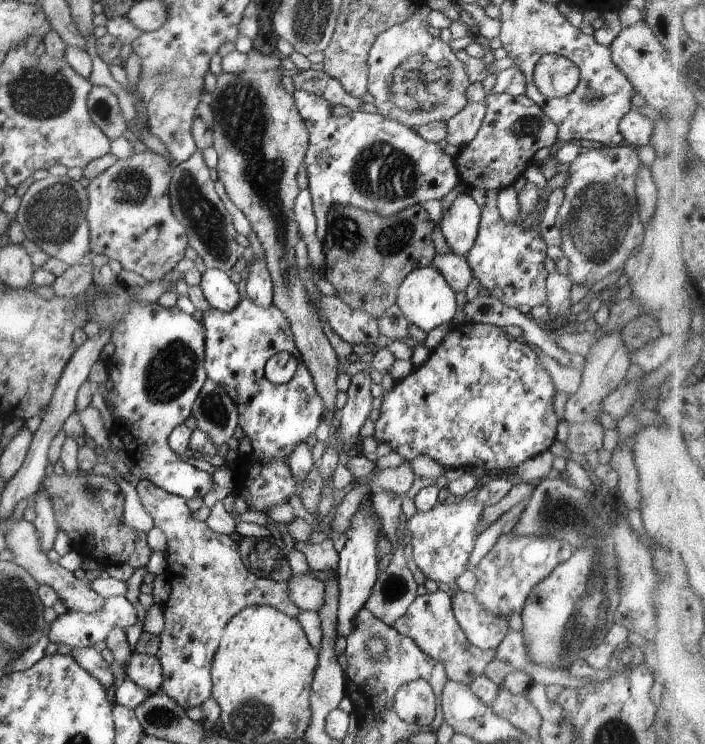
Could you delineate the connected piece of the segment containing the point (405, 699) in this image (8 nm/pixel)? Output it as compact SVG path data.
M413 680L395 691L393 709L408 724L430 725L436 710L436 696L425 680Z

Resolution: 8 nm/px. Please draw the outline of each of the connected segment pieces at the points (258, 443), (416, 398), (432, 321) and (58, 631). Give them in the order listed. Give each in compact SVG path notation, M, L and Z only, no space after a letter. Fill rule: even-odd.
M240 300L232 312L220 312L209 306L203 312L201 323L205 332L207 378L222 386L236 403L238 426L250 438L254 462L282 460L286 463L294 452L292 448L316 432L325 408L282 313L273 308L263 311L254 303ZM282 350L296 358L297 369L288 383L275 385L266 379L264 365Z
M464 323L452 326L450 332L444 336L441 343L430 350L429 358L420 366L414 368L410 376L404 380L396 381L394 386L383 392L379 418L374 422L373 437L379 444L388 444L400 461L411 461L418 456L428 456L434 462L438 462L445 469L464 468L474 469L478 466L484 468L486 474L492 470L510 470L522 464L528 458L538 456L544 451L554 450L557 447L555 440L558 417L554 410L554 396L556 389L550 374L538 360L538 350L528 343L508 339L509 334L502 328L484 323Z
M430 265L415 268L404 280L397 290L397 302L402 314L406 316L410 325L418 326L420 330L428 333L440 324L452 325L452 318L458 312L456 293L446 279Z
M109 596L104 602L104 608L94 614L84 612L66 611L50 624L48 637L54 644L66 644L72 648L93 647L96 642L106 640L112 628L128 628L137 622L136 608L125 596Z

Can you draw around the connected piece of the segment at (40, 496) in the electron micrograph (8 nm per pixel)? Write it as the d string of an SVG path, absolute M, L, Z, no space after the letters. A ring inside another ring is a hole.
M40 488L33 497L32 507L36 511L36 516L32 520L32 524L35 526L42 550L48 553L53 548L54 540L58 536L59 526L55 519L52 500L46 494L46 490Z

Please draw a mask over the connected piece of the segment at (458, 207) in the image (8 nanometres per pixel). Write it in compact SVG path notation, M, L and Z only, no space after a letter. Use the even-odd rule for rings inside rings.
M468 191L458 194L438 224L448 246L452 248L452 253L467 256L470 248L474 246L480 220L480 205L468 194Z

